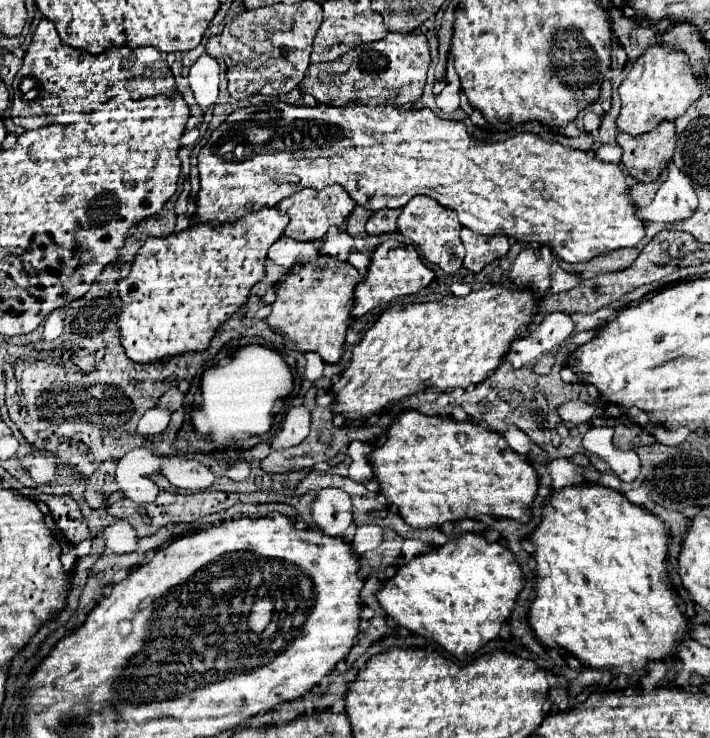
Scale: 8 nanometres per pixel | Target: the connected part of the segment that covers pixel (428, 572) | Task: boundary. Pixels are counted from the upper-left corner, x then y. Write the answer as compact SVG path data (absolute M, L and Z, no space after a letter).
M463 534L459 540L431 550L413 558L409 564L401 566L395 578L387 580L379 590L377 598L383 610L403 628L441 644L457 660L473 656L487 642L495 640L501 632L503 622L509 620L517 596L525 586L525 576L515 560L515 554L499 542L487 542L481 534Z

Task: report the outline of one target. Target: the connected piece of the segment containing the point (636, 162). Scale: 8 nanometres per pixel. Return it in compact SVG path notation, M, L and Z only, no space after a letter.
M659 124L655 132L635 140L627 134L617 134L617 144L623 148L623 164L639 182L655 182L667 168L675 152L675 124Z

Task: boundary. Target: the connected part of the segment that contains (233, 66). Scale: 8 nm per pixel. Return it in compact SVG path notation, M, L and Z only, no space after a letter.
M297 2L245 10L227 22L221 34L221 50L227 64L229 94L235 100L243 100L253 94L281 96L297 88L309 66L313 38L321 20L321 4Z

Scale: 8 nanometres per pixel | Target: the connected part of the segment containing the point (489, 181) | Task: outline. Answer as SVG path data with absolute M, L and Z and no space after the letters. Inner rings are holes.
M263 102L259 106L247 106L247 108L239 108L233 114L227 116L227 120L211 134L209 142L201 148L199 156L199 178L201 178L201 190L197 196L197 214L195 214L195 222L209 222L209 220L219 220L219 222L227 222L227 220L239 220L241 216L249 214L249 212L257 212L261 208L273 208L277 206L283 198L291 196L297 190L303 188L315 188L315 190L323 190L325 186L331 184L339 184L347 190L347 194L363 208L367 210L383 210L383 208L403 208L413 196L417 194L425 194L435 198L439 204L443 204L445 208L451 208L457 212L459 222L483 236L495 236L495 234L503 234L509 238L515 238L519 242L539 242L541 246L549 246L557 258L565 260L565 262L589 262L595 256L601 254L609 254L613 250L619 248L631 248L635 246L643 236L645 236L645 224L643 220L637 216L637 206L633 204L633 200L629 198L629 184L627 184L627 174L621 170L619 164L607 164L601 162L593 156L593 152L583 152L583 150L575 150L571 146L563 146L563 144L549 144L543 142L539 136L535 134L517 134L505 142L497 142L497 144L485 144L485 142L477 142L471 140L471 136L465 130L463 122L455 122L455 120L443 120L439 116L435 116L429 108L421 108L421 110L403 110L403 108L395 108L395 106L379 106L379 108L371 108L371 106L361 106L361 104L347 104L343 108L335 108L335 106L289 106L285 102ZM281 140L283 142L283 150L275 150L275 146L271 146L273 142Z

